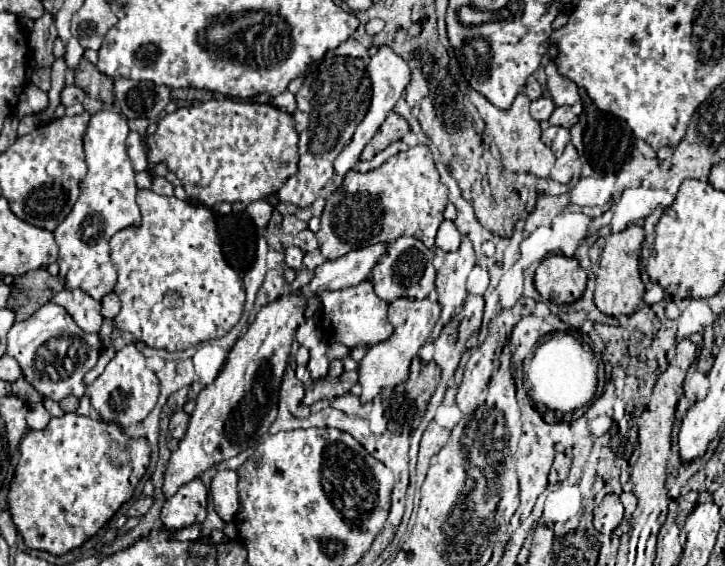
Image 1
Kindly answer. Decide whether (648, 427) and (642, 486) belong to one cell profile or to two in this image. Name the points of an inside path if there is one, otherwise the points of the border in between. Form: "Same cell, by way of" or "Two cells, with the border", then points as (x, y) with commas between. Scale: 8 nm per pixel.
Same cell, by way of (645, 457)

